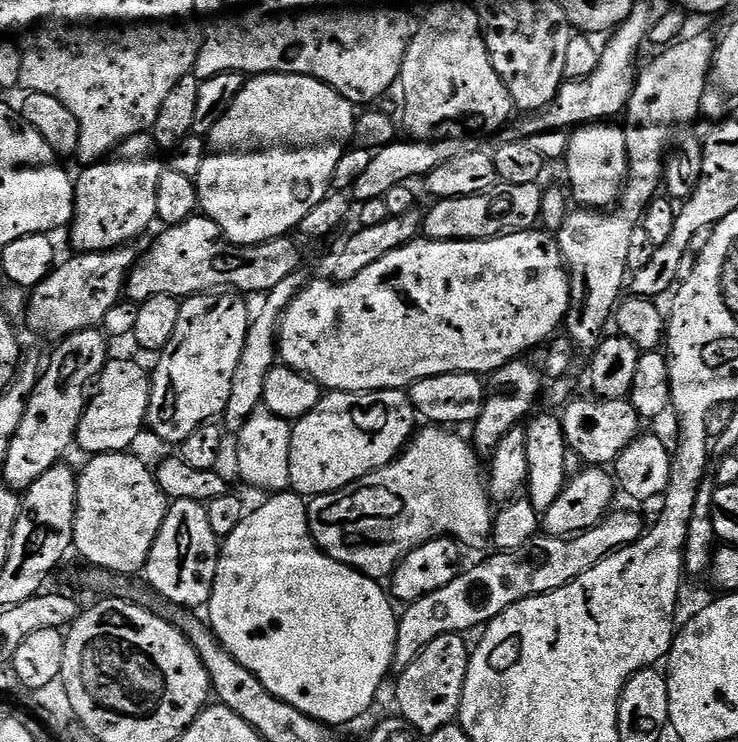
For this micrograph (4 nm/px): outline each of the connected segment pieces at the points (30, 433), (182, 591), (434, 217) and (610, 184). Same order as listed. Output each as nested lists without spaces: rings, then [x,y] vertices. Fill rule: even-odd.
[[[91,328],[73,336],[67,336],[53,347],[56,349],[52,352],[52,361],[49,364],[47,361],[43,365],[40,380],[28,399],[26,414],[22,414],[22,423],[18,425],[18,430],[10,442],[10,450],[6,450],[6,462],[2,465],[3,483],[13,492],[17,494],[27,492],[30,486],[34,486],[34,482],[38,482],[38,478],[42,478],[42,474],[46,474],[46,470],[56,467],[65,459],[64,455],[67,454],[68,447],[71,449],[75,445],[76,431],[80,425],[80,419],[84,416],[84,408],[89,402],[90,393],[99,381],[104,365],[110,359],[107,342],[109,343],[103,331]]]
[[[193,500],[171,501],[162,522],[162,530],[158,530],[158,538],[150,550],[146,569],[147,587],[165,600],[180,604],[184,608],[203,609],[212,597],[221,547],[221,541],[210,527],[205,505]]]
[[[539,183],[497,186],[486,194],[437,200],[422,216],[422,232],[430,240],[489,240],[519,232],[531,232],[540,224],[544,192]]]
[[[601,122],[583,125],[569,135],[568,149],[562,161],[564,172],[568,175],[567,187],[570,196],[584,210],[608,210],[619,201],[624,191],[624,181],[628,179],[628,155],[626,154],[626,138],[624,129],[616,122]]]

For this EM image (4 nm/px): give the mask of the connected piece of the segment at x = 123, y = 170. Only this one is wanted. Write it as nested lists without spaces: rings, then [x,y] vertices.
[[[143,132],[126,138],[111,158],[87,165],[84,173],[75,177],[76,210],[72,213],[70,233],[77,253],[109,252],[111,248],[131,245],[136,242],[132,240],[157,223],[158,178],[165,165],[152,156],[156,151],[155,140]]]

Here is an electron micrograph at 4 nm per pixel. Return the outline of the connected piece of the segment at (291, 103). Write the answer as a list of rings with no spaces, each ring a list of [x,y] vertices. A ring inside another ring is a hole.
[[[266,72],[253,75],[245,83],[238,98],[234,98],[234,106],[230,106],[230,110],[226,110],[224,117],[206,137],[210,151],[208,157],[202,162],[202,170],[198,170],[198,174],[194,177],[200,199],[199,211],[203,215],[209,216],[224,231],[227,240],[231,240],[233,244],[261,244],[267,240],[277,240],[280,236],[287,236],[293,230],[299,229],[302,218],[306,218],[306,214],[310,214],[310,210],[314,210],[314,206],[318,206],[318,202],[322,202],[325,196],[329,195],[334,166],[338,166],[338,158],[342,158],[342,154],[347,152],[352,144],[357,115],[357,105],[342,98],[342,94],[338,94],[320,80],[285,72]]]

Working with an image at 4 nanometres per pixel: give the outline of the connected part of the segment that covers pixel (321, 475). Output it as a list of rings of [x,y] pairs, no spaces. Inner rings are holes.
[[[384,388],[381,392],[329,391],[321,395],[314,411],[292,424],[291,491],[311,498],[342,490],[396,459],[408,447],[417,428],[416,409],[407,391],[399,388]]]

